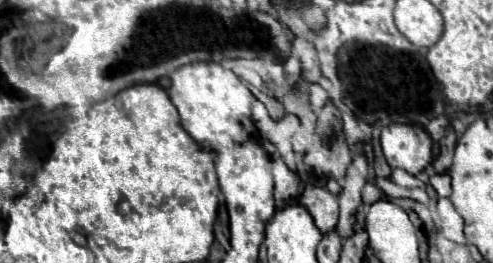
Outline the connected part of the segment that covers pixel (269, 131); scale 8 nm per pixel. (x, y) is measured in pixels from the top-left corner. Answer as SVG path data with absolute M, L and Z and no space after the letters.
M256 102L256 106L252 108L252 118L254 118L258 130L262 132L264 140L270 142L276 148L276 154L288 164L288 168L292 172L296 172L296 164L294 164L296 154L292 152L290 136L296 132L298 118L294 118L294 120L272 120L262 102Z

